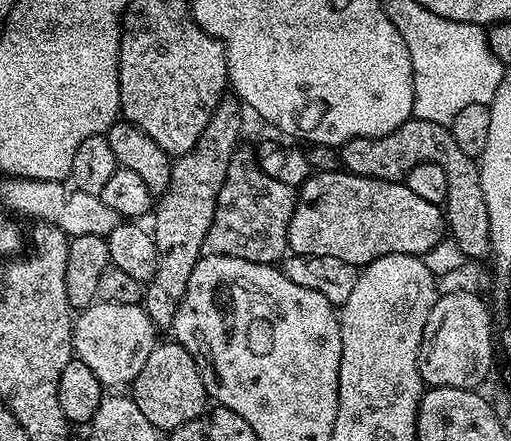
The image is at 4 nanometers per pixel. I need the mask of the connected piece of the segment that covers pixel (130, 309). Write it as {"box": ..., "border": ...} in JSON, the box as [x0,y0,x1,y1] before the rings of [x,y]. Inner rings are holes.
{"box":[73,302,158,388],"border":[[[96,302],[83,308],[73,322],[73,352],[94,370],[100,383],[109,388],[130,385],[146,365],[158,342],[158,328],[150,321],[141,304],[115,305]]]}

